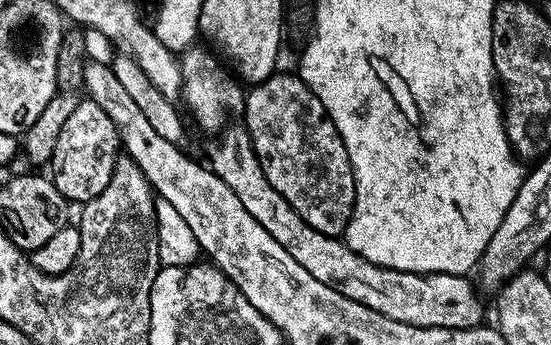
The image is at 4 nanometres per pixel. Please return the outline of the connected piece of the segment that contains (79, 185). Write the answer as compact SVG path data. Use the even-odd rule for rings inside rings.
M81 99L58 135L58 144L54 146L54 155L50 162L51 181L67 202L89 201L106 191L112 165L121 153L120 132L114 127L110 115L106 115L106 111L98 107L98 103Z

